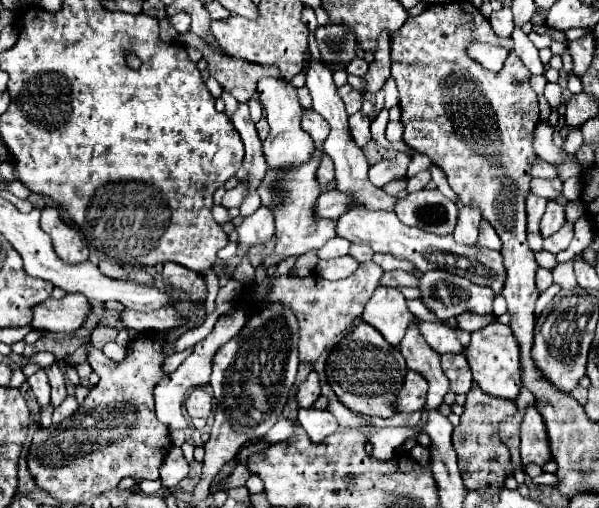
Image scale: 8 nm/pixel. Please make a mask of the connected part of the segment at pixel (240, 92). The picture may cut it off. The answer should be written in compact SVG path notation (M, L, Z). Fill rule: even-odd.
M185 34L185 46L191 48L199 48L207 60L207 70L209 74L227 90L231 92L239 102L247 102L253 98L253 94L257 92L257 82L261 78L273 76L279 78L279 70L277 66L257 66L257 64L249 64L249 62L241 62L237 58L225 56L225 58L217 58L217 54L209 54L209 50L205 50L201 46L201 40L197 36L189 36Z

